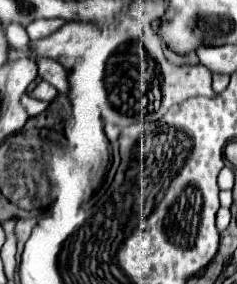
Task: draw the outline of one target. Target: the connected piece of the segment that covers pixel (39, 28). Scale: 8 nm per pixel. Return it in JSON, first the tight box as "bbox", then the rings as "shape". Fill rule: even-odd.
{"bbox":[27,19,65,39],"shape":[[[35,19],[33,23],[27,25],[27,33],[29,33],[29,39],[41,39],[41,37],[47,37],[51,35],[57,27],[61,27],[65,21],[61,19]]]}

